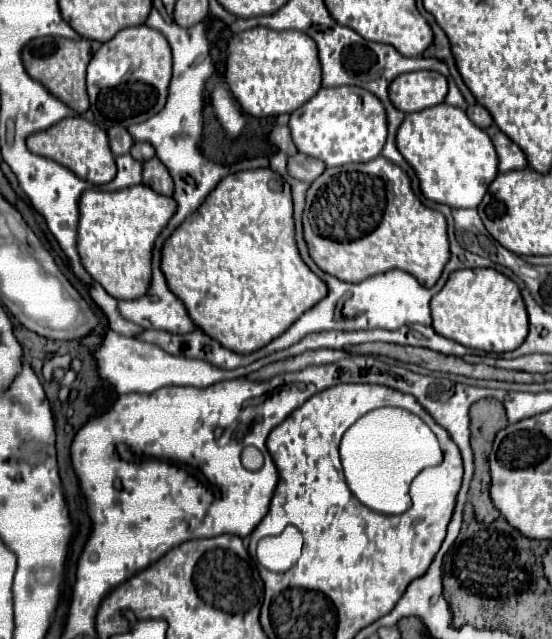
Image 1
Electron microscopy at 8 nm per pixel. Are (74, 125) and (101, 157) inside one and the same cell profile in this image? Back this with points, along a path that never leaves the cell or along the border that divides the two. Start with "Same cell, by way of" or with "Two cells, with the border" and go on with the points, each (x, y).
Same cell, by way of (82, 123), (84, 139)

